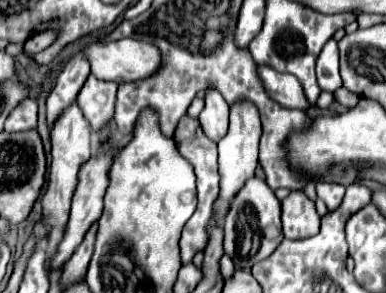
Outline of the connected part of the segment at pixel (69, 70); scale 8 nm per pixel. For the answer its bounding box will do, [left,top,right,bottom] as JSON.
[46,51,90,125]

